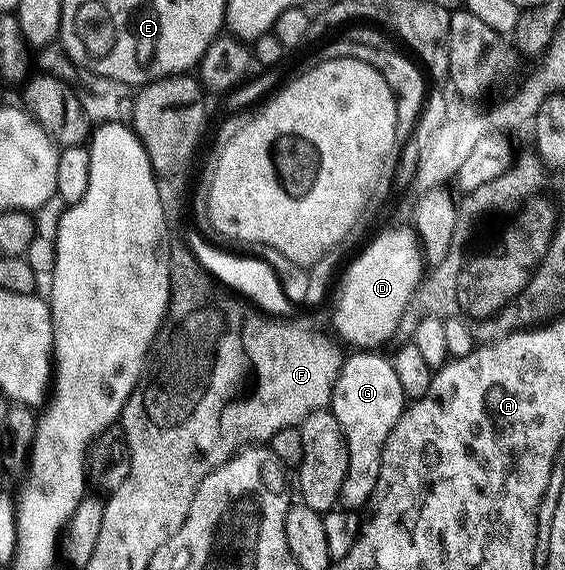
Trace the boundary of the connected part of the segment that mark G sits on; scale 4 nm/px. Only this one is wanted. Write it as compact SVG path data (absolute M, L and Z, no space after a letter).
M354 351L343 360L342 369L334 384L328 409L334 413L347 447L347 473L344 475L341 504L351 511L358 511L369 502L372 491L376 487L376 479L380 479L380 463L384 443L388 443L388 435L392 435L392 427L400 419L402 410L408 404L406 392L400 387L400 378L396 375L396 367L389 356L382 351Z

